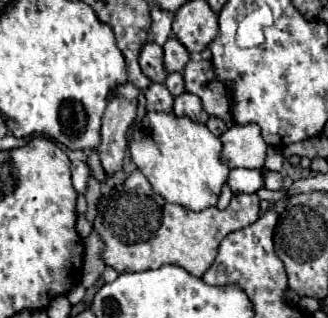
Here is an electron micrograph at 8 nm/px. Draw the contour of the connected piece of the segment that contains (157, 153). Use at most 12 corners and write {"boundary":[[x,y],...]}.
{"boundary":[[148,111],[132,161],[192,211],[216,205],[230,169],[206,125]]}

